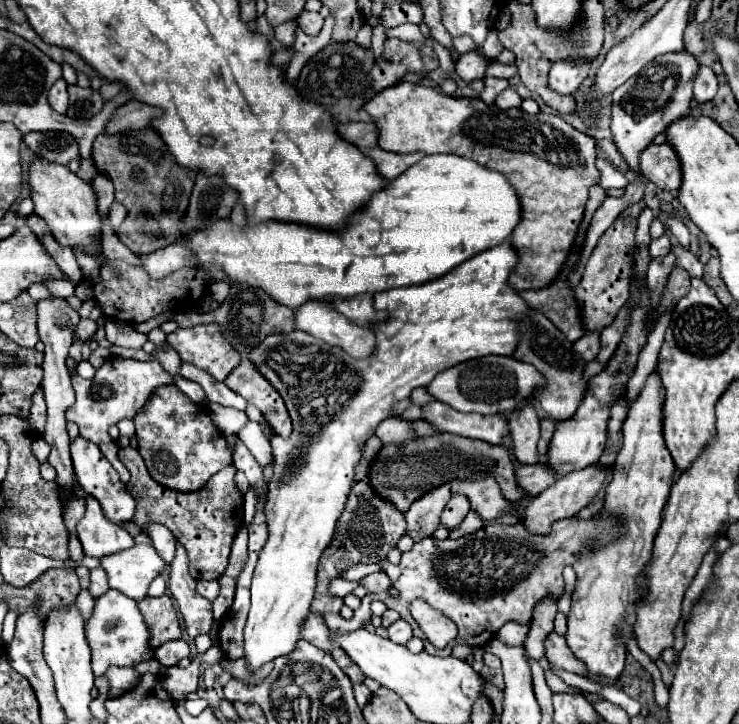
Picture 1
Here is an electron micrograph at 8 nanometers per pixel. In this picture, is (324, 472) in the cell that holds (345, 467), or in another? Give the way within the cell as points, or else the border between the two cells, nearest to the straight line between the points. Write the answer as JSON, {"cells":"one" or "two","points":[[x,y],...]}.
{"cells":"one","points":[[335,468]]}

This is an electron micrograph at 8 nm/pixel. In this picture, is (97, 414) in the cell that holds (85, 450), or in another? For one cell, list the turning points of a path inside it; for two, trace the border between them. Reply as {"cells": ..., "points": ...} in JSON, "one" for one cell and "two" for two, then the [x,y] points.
{"cells":"two","points":[[79,435],[99,446],[103,455],[105,455],[113,469],[119,474],[120,480],[126,484]]}

